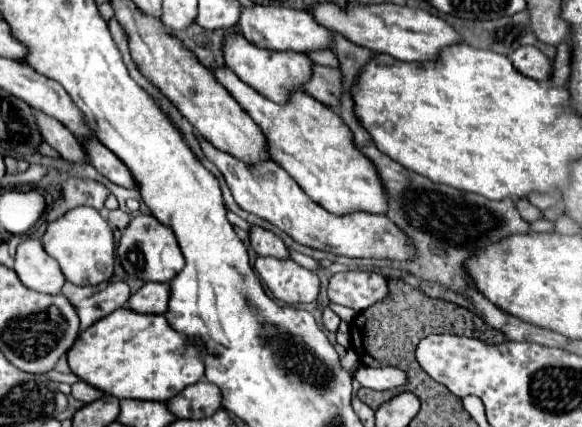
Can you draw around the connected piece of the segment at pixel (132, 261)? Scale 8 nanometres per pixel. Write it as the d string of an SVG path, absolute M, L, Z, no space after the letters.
M137 214L131 218L129 226L121 234L117 258L119 258L127 278L139 278L143 282L161 282L161 284L169 282L185 266L185 260L183 260L183 254L177 246L173 230L169 226L163 226L151 214Z

